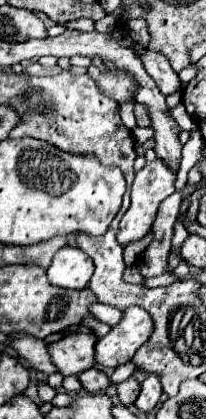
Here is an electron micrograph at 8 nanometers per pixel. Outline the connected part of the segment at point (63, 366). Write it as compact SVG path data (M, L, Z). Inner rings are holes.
M69 334L49 344L49 356L63 376L77 376L95 366L95 344L95 334Z

